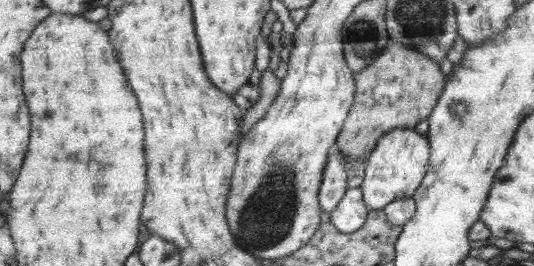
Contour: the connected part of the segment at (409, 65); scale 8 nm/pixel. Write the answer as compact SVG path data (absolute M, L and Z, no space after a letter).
M392 39L370 69L355 72L353 77L358 77L356 99L335 146L342 154L350 156L351 164L359 159L366 161L385 133L396 128L414 129L426 119L437 105L438 97L443 95L444 83L448 83L434 59Z

